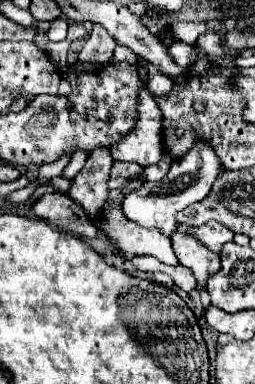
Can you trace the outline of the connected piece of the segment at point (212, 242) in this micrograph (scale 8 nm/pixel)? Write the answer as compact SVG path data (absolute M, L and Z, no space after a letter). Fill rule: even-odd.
M207 222L207 224L203 224L203 226L199 226L199 228L193 228L195 230L195 236L209 248L209 250L213 250L213 252L221 252L221 246L225 244L225 242L231 242L233 240L233 232L227 228L227 226L223 226L223 224L219 224L219 222Z

